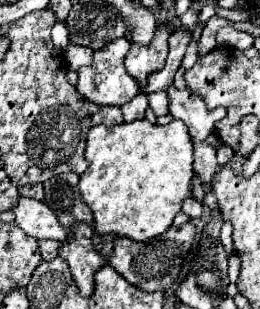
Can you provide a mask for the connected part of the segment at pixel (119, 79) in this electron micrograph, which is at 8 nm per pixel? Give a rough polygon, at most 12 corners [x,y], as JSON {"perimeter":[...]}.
{"perimeter":[[117,38],[79,70],[77,92],[95,104],[123,106],[139,82],[123,60],[129,40]]}

